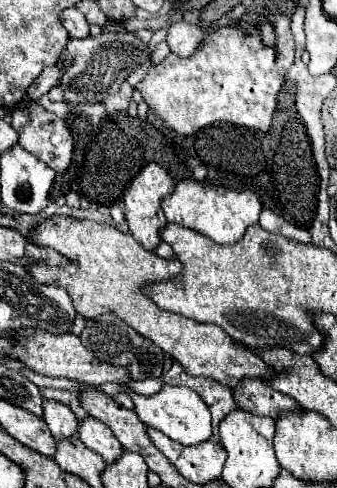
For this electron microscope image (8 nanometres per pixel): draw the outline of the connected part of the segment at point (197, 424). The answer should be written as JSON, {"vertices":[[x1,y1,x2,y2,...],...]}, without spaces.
{"vertices":[[105,383,99,388,107,395,115,396,119,393,129,393,135,401,135,411,139,415,139,419,149,425,155,427,157,431,163,431,163,435,167,435,173,441,179,441,181,445,197,445,201,441,207,441,211,437,211,413,207,411,207,405,203,403,203,399,191,391,189,387,171,387,171,385,163,385,159,389,159,393,151,395,151,397,141,397,131,393,129,389,125,389,120,384]]}

